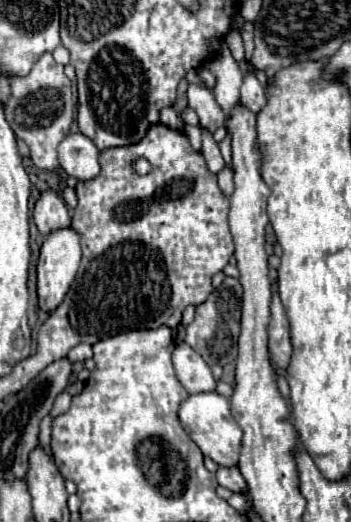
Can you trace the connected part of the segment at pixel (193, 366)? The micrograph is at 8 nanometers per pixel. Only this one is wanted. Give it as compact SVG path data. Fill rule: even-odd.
M184 341L176 343L176 349L172 353L172 363L174 363L176 377L180 379L182 387L188 393L216 389L216 379L212 377L210 367L188 343L184 343Z

